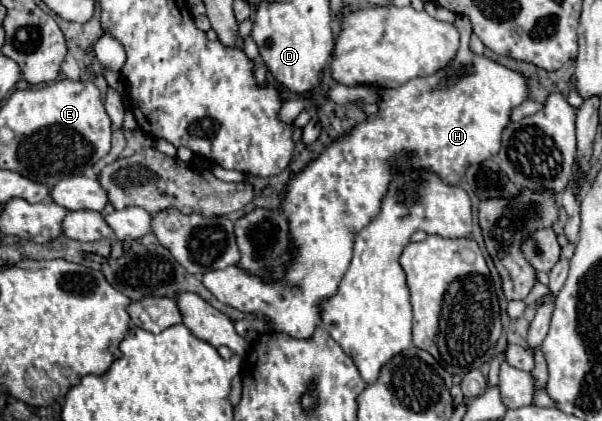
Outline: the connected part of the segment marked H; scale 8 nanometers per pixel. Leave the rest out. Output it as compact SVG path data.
M456 17L454 25L460 33L460 47L450 61L450 67L436 71L432 77L412 79L398 89L386 89L376 115L334 139L314 161L286 183L282 213L288 221L292 261L286 265L284 277L278 281L252 277L238 265L230 265L220 271L206 271L202 283L220 303L234 309L260 309L260 317L266 317L272 327L271 332L284 333L294 339L312 339L320 325L322 301L336 295L338 283L348 271L358 231L380 213L380 203L394 179L392 161L396 161L396 167L402 173L424 169L436 173L446 185L458 185L468 167L492 159L500 151L502 131L510 121L512 109L528 99L528 81L522 73L470 51L468 39L472 35L472 27L466 17Z

